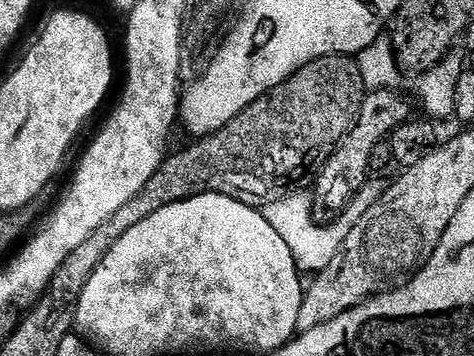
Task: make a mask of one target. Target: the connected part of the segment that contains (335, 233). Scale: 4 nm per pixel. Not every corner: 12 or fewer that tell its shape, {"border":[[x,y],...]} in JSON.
{"border":[[366,181],[320,226],[315,202],[289,192],[264,203],[267,224],[291,248],[298,271],[335,260],[382,183]]}

